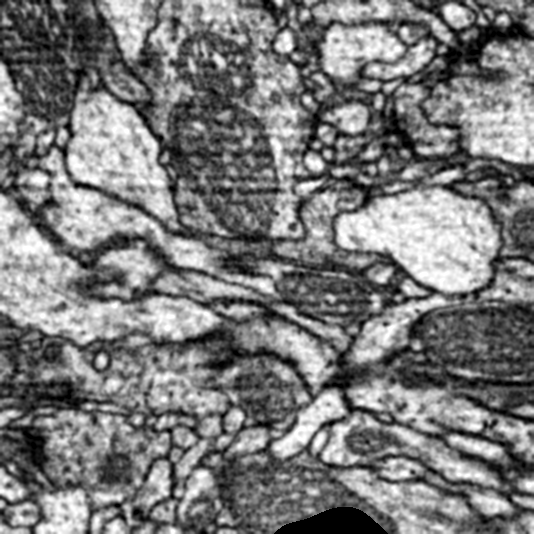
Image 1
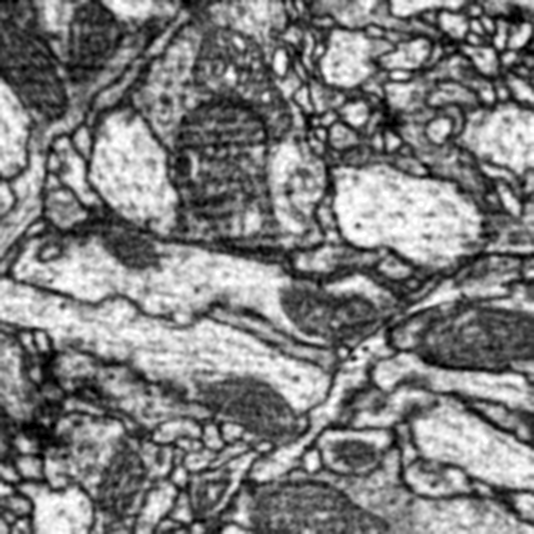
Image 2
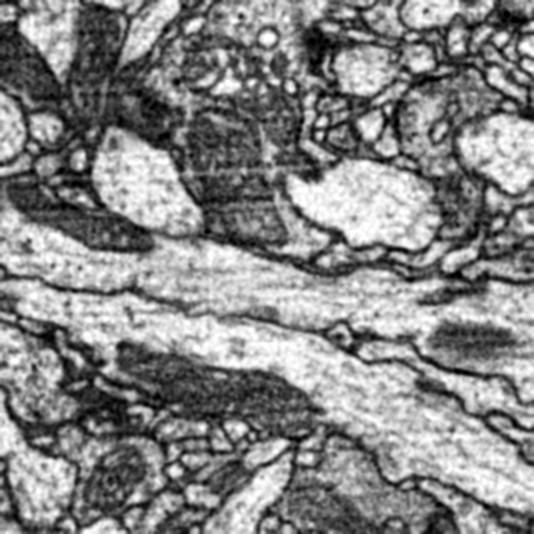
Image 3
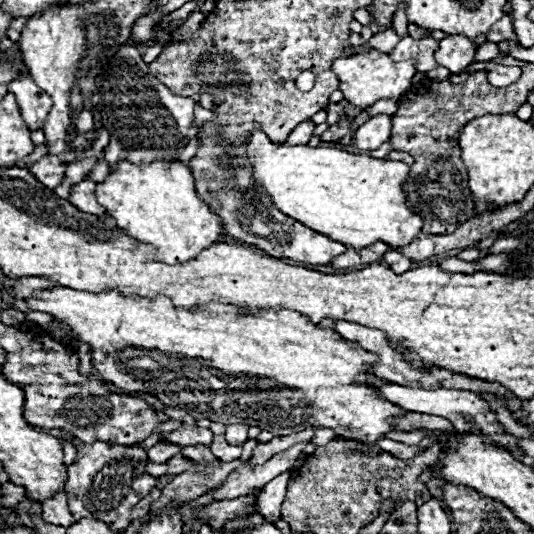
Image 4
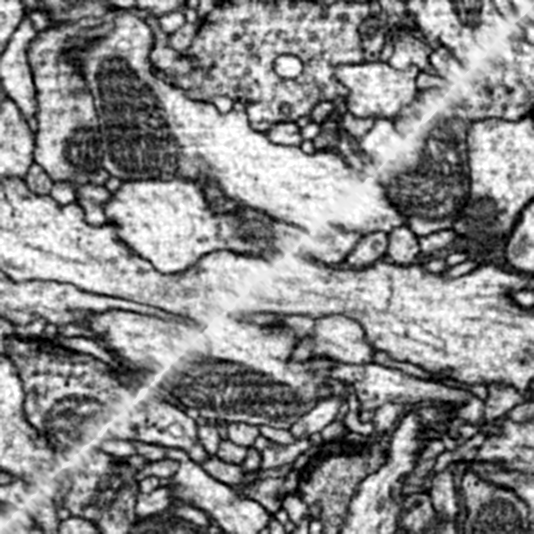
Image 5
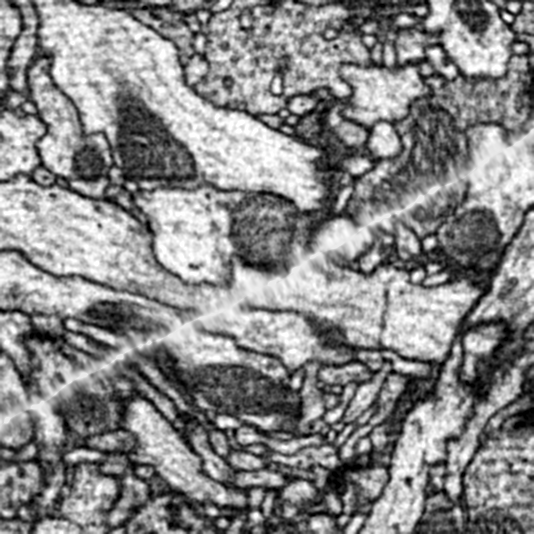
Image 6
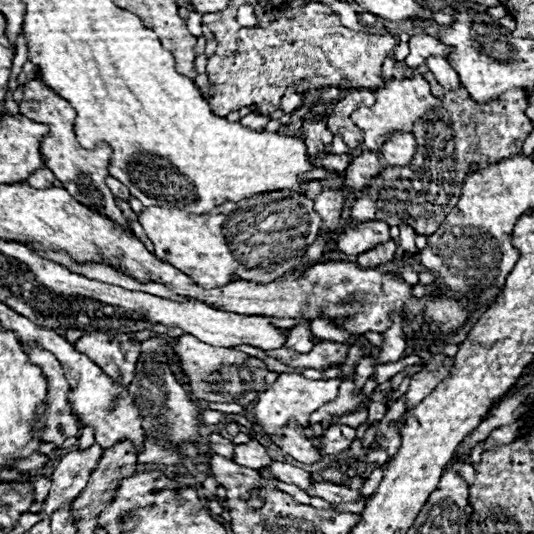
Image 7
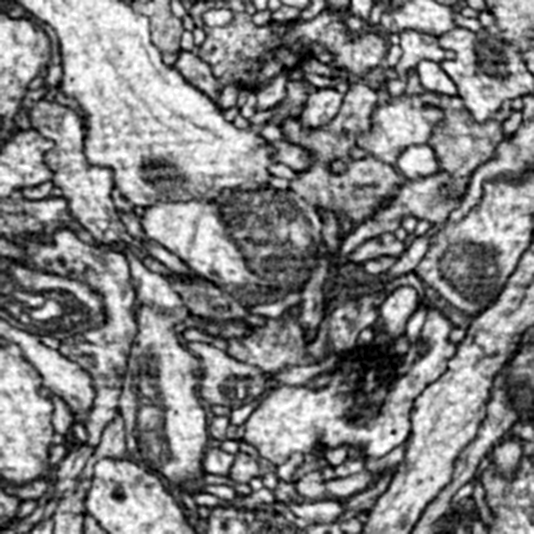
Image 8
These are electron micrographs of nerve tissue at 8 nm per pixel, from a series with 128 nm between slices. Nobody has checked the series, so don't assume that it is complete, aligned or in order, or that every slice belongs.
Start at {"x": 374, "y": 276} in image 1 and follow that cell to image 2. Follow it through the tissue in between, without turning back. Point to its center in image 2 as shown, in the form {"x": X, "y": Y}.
{"x": 394, "y": 271}

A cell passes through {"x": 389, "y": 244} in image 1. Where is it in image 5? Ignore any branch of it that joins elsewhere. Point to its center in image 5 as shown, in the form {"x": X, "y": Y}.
{"x": 151, "y": 131}

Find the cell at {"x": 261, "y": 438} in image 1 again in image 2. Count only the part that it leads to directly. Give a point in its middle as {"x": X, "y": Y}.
{"x": 235, "y": 450}

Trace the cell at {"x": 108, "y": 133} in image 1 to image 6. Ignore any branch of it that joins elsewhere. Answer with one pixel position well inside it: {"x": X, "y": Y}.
{"x": 193, "y": 234}

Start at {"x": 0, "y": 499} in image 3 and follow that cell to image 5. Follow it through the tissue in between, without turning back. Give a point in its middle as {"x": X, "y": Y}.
{"x": 17, "y": 497}

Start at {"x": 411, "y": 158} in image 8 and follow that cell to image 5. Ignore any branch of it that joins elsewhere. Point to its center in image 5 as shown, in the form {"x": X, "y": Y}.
{"x": 378, "y": 145}

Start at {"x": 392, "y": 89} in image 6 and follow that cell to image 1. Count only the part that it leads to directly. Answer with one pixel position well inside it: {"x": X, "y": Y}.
{"x": 345, "y": 49}

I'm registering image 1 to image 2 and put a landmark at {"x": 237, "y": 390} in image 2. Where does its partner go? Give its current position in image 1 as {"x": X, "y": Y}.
{"x": 234, "y": 375}

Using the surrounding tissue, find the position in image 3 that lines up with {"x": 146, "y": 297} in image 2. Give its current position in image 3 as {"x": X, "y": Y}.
{"x": 144, "y": 290}

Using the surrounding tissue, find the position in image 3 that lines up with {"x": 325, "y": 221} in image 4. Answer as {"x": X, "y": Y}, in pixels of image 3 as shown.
{"x": 325, "y": 221}

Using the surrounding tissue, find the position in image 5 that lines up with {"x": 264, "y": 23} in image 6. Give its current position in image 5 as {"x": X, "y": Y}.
{"x": 264, "y": 25}

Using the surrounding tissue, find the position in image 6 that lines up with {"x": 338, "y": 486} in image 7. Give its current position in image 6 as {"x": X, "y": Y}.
{"x": 348, "y": 491}

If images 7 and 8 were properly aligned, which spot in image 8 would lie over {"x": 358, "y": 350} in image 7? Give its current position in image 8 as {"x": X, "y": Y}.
{"x": 357, "y": 360}

